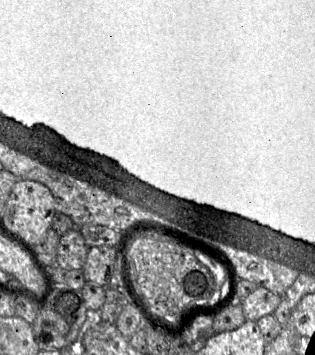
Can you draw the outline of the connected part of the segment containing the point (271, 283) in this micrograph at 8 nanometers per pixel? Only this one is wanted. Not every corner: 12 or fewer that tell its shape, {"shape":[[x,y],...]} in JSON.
{"shape":[[241,250],[252,281],[283,296],[299,275],[279,262]]}

